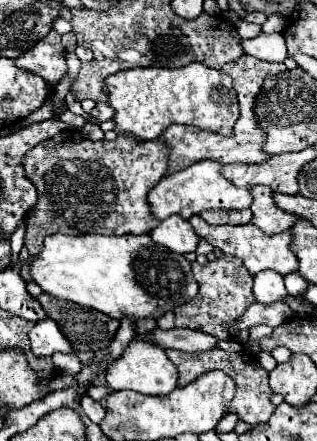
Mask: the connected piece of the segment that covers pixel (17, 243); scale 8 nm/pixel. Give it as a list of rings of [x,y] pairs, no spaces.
[[[20,225],[16,228],[15,232],[10,237],[11,242],[11,264],[10,266],[15,266],[18,261],[19,253],[24,246],[26,228],[24,225]]]

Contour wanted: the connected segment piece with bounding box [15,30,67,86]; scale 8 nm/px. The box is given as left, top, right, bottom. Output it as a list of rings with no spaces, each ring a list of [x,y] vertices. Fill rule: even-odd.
[[[51,30],[45,36],[45,40],[37,42],[37,46],[27,50],[15,62],[17,62],[17,66],[45,78],[45,82],[49,82],[49,86],[55,86],[67,74],[65,48],[61,44],[61,34]]]

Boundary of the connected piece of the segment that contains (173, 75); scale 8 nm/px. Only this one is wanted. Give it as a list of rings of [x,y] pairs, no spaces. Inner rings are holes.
[[[187,64],[175,70],[157,66],[133,68],[109,76],[105,82],[109,88],[109,104],[115,108],[115,132],[137,140],[155,140],[171,124],[189,124],[229,136],[239,118],[237,92],[231,76],[203,64]]]

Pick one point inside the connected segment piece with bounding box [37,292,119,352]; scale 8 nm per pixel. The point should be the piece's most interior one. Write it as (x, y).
(86, 329)

